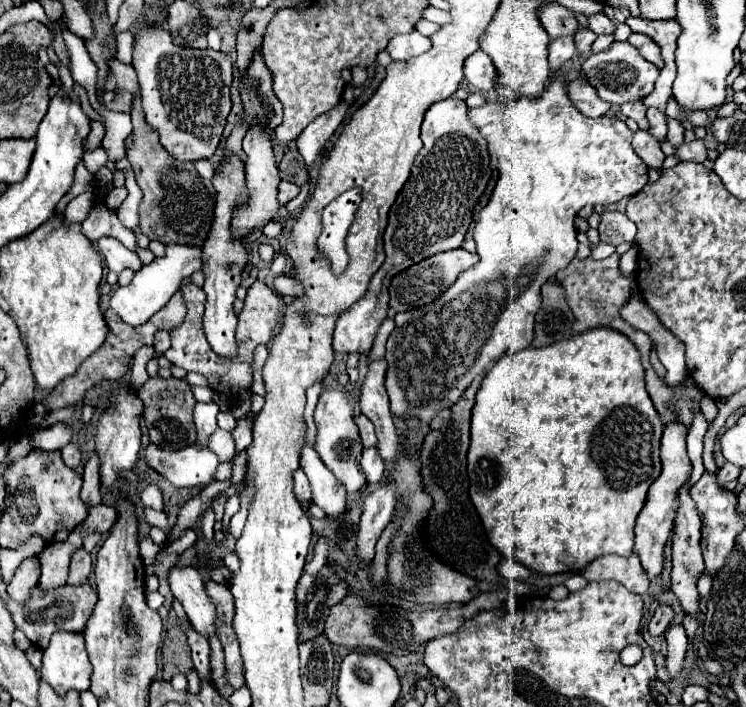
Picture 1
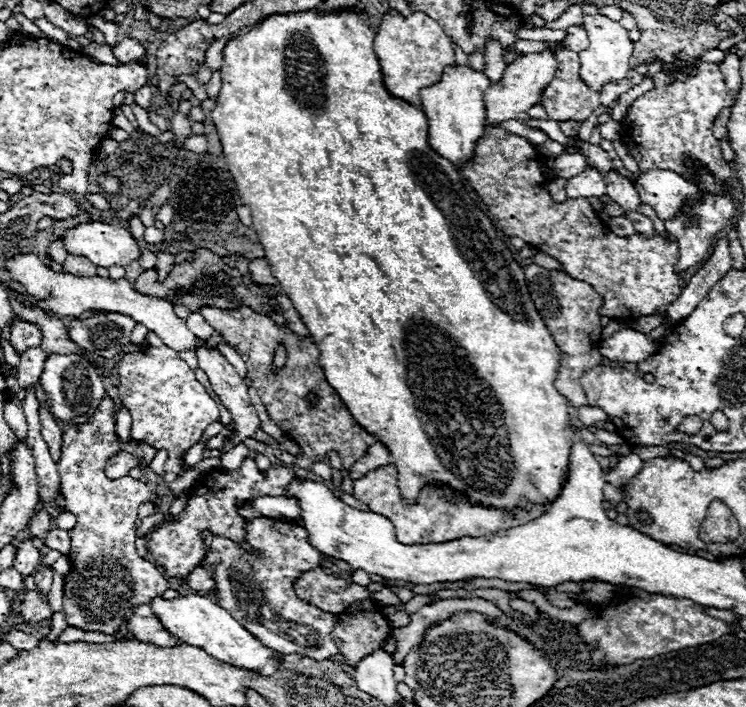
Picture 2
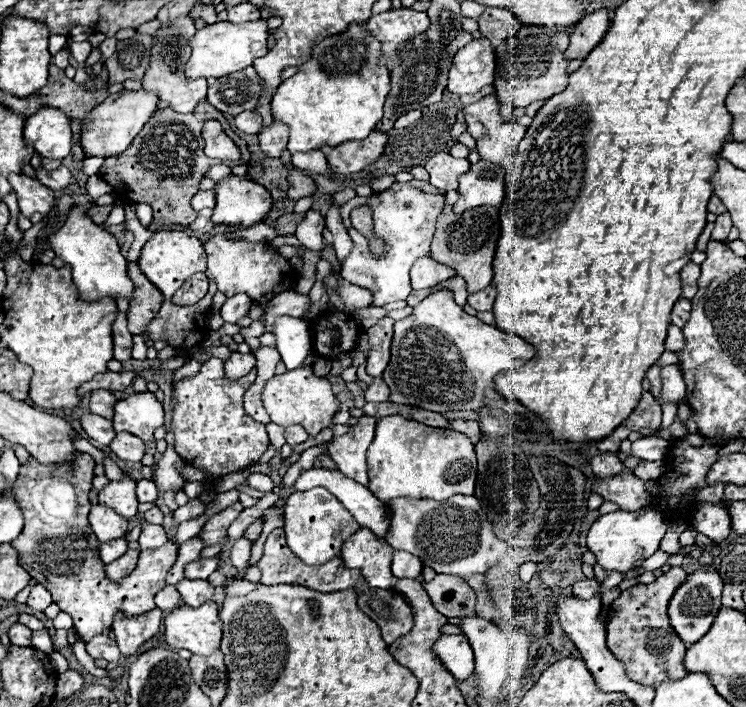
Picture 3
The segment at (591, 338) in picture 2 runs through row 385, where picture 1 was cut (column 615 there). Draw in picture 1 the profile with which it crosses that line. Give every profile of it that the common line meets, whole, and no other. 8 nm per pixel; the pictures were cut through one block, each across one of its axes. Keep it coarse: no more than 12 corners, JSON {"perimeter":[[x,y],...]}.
{"perimeter":[[640,556],[596,558],[580,574],[616,580],[634,594],[650,584]]}

